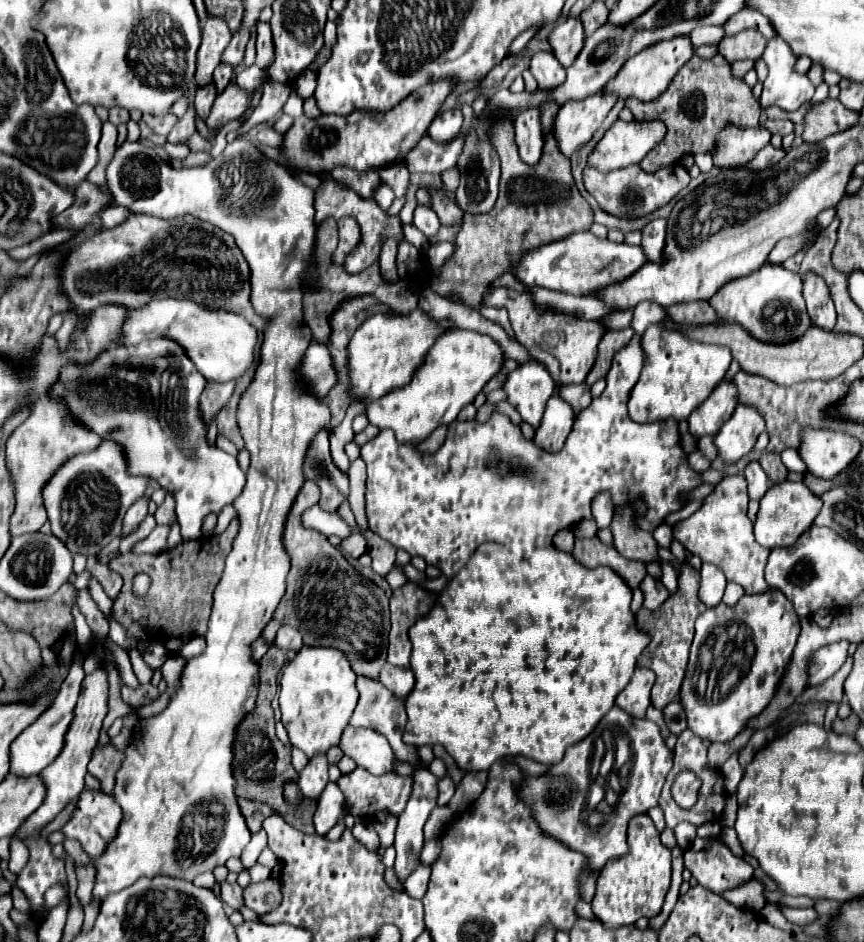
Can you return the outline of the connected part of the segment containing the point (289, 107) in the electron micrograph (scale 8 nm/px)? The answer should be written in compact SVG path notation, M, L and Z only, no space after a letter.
M292 89L290 91L290 97L288 97L288 103L284 105L284 113L286 115L290 115L290 117L302 117L304 115L304 109L302 109L302 105L304 105L304 99L296 93L296 89Z

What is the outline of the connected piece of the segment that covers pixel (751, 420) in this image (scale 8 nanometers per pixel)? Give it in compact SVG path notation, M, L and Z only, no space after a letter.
M738 405L734 415L716 435L716 445L724 463L734 463L752 451L758 435L764 431L764 419L756 407Z

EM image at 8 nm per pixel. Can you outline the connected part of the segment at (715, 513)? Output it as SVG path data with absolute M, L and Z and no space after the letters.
M726 475L692 517L674 525L674 537L684 545L686 551L722 569L726 579L742 585L748 595L760 595L762 591L772 589L764 581L764 567L770 549L756 543L752 533L754 525L746 513L748 513L748 493L746 493L744 477Z

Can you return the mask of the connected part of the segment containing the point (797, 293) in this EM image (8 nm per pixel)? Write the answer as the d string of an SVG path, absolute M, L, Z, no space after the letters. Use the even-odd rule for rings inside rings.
M762 265L758 271L726 283L726 287L720 287L720 291L716 291L710 297L710 305L716 309L716 313L722 319L746 327L756 339L762 339L764 343L788 343L788 339L792 341L798 335L802 335L808 327L812 327L808 313L802 311L802 303L804 303L804 297L802 297L802 285L798 283L798 273L786 271L778 265ZM774 301L778 303L788 301L788 309L794 311L794 317L798 319L794 327L786 327L786 323L774 325L764 319L764 309L768 305L774 307Z

